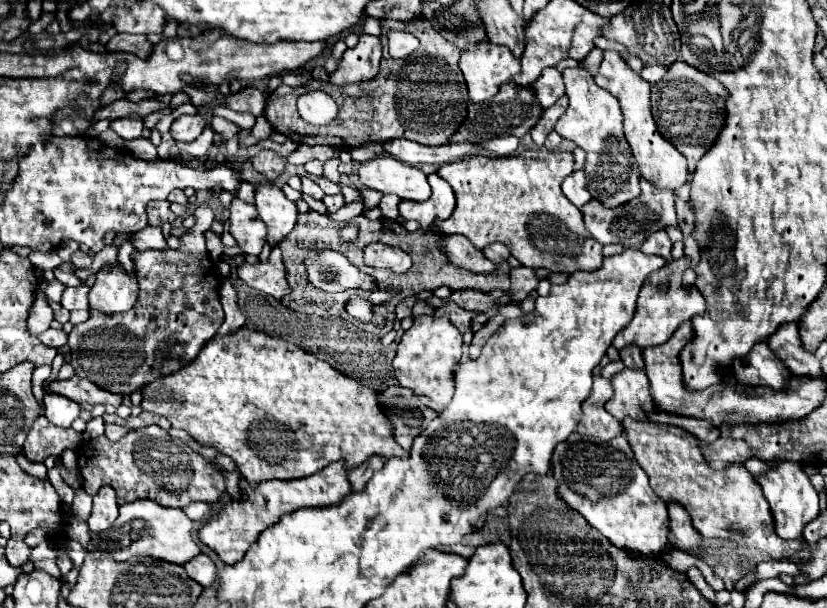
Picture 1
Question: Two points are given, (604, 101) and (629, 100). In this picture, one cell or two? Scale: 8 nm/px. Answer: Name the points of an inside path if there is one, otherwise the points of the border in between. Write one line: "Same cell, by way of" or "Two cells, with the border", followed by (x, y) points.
Two cells, with the border (595, 78), (596, 84), (610, 92), (620, 103), (623, 114), (624, 136), (630, 145), (635, 163), (638, 163), (639, 175)

